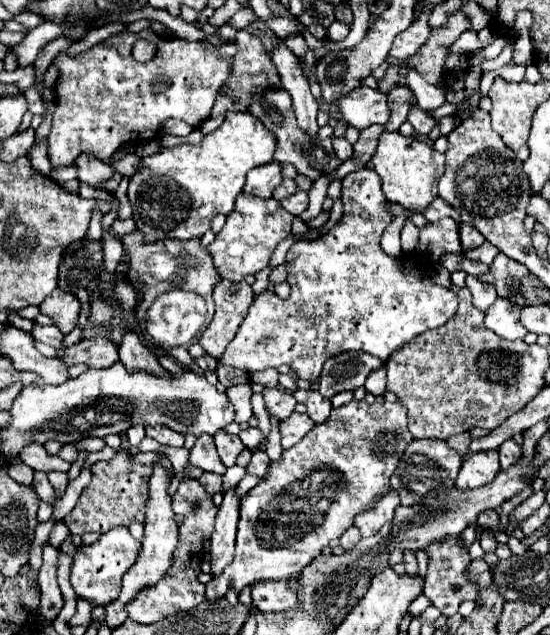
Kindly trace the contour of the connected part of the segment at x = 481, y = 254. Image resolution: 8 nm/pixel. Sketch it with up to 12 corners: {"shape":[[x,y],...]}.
{"shape":[[492,243],[480,245],[476,251],[468,251],[468,259],[490,265],[498,255]]}

